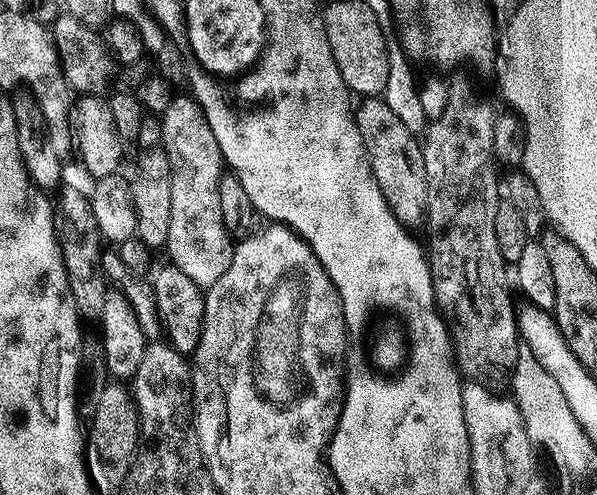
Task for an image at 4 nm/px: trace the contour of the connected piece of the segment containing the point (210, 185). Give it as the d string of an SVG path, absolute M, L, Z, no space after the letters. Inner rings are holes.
M191 95L176 96L163 105L160 144L166 150L172 167L170 186L170 230L166 245L167 259L194 278L202 289L209 289L232 261L233 237L222 222L222 206L218 206L220 177L225 171L224 156L220 153L218 138L210 130L204 111Z

